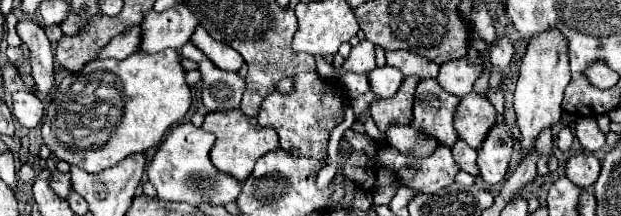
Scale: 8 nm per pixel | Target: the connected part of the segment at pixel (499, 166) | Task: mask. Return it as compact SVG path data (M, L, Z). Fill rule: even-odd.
M499 116L497 126L493 126L493 130L489 132L489 138L485 138L483 146L477 152L479 152L477 164L481 170L481 178L489 186L503 182L507 174L509 158L513 154L513 136L503 116Z

